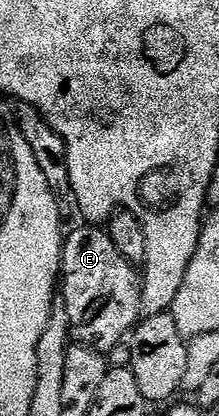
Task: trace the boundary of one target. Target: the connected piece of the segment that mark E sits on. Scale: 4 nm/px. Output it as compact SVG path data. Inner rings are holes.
M80 225L73 232L66 234L63 239L63 246L61 249L61 274L59 279L59 295L65 301L65 308L67 309L67 321L69 322L69 337L74 344L82 347L89 347L93 351L100 351L102 353L109 353L109 350L116 345L117 342L124 340L126 336L132 332L135 324L139 319L139 312L141 310L141 281L139 278L139 271L134 264L127 261L127 257L123 257L123 253L119 253L119 249L115 249L115 241L111 241L108 230L102 229L97 225Z

